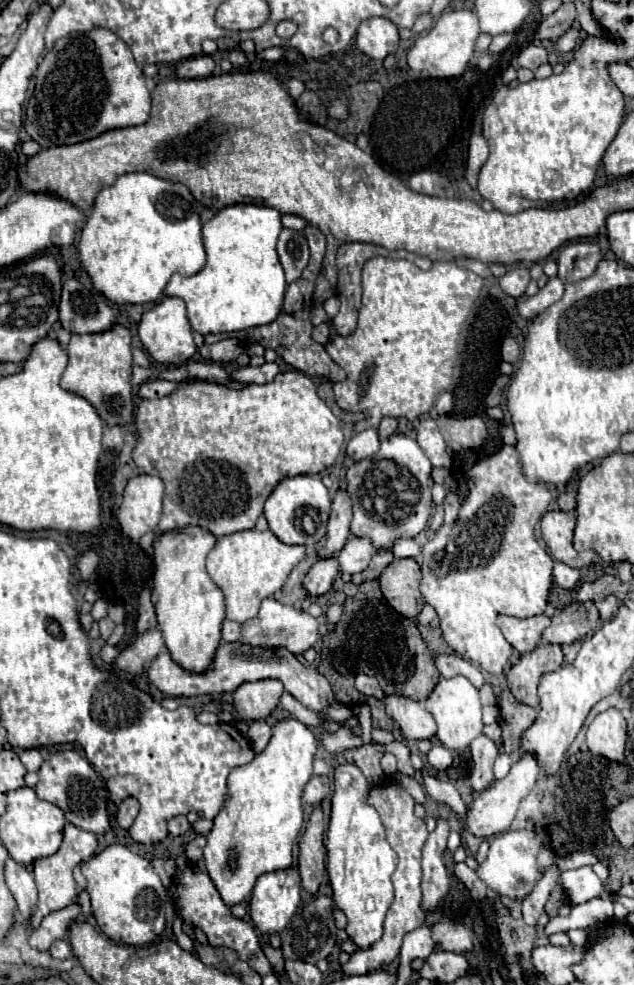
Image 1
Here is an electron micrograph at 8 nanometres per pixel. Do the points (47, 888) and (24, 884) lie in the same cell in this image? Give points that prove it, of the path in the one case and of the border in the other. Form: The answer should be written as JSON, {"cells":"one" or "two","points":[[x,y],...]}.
{"cells":"two","points":[[28,924],[32,912],[34,912],[35,910],[36,902],[38,899],[38,891],[35,883],[35,878],[33,877],[32,868]]}

